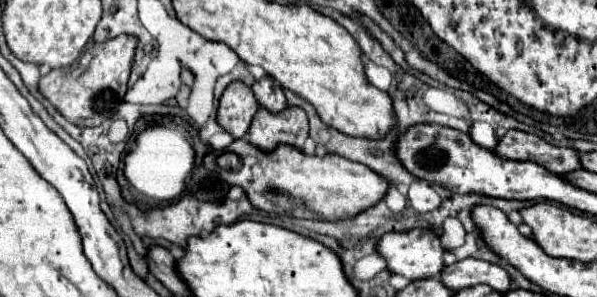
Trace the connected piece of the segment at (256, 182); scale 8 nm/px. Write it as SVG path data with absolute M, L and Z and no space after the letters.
M238 139L232 145L228 145L226 151L232 151L240 157L242 161L240 169L218 171L218 165L212 155L204 157L204 167L220 173L228 185L242 187L250 203L268 213L282 213L300 219L322 219L322 221L344 219L358 215L358 211L362 211L364 207L372 207L372 203L378 203L388 191L386 179L380 179L380 175L368 171L368 167L364 167L362 163L348 161L334 153L328 153L324 157L304 155L302 151L296 151L296 147L286 145L280 145L276 147L276 151L266 153L256 151L244 139Z

